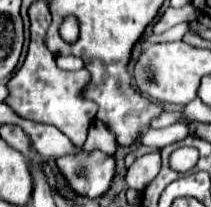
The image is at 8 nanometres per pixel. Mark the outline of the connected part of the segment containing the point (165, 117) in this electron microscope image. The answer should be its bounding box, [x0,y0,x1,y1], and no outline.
[150,111,182,128]

